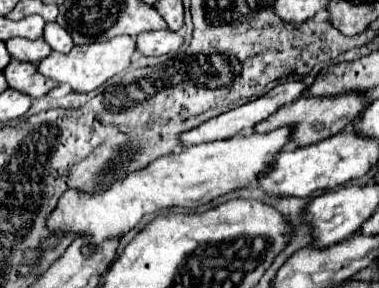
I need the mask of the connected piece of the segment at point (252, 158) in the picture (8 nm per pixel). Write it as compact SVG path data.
M279 127L269 133L243 133L215 143L191 145L177 155L173 153L155 159L145 169L113 183L101 195L65 191L65 195L59 199L57 209L47 219L47 225L51 231L73 231L83 235L91 245L121 237L131 231L143 215L167 207L195 209L199 205L211 203L221 195L247 187L259 177L259 171L267 171L267 163L271 163L271 159L275 159L275 155L291 141L291 135L291 127Z

